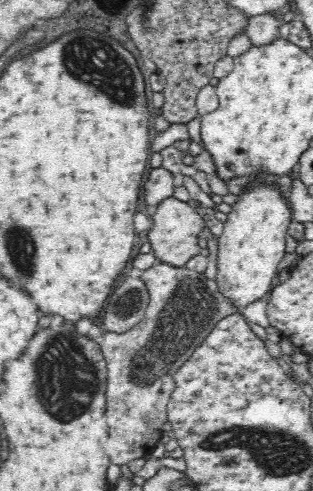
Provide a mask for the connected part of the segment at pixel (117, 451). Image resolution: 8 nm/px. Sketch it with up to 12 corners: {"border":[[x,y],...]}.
{"border":[[157,262],[144,319],[104,333],[111,463],[165,440],[173,374],[223,317],[216,280]]}

